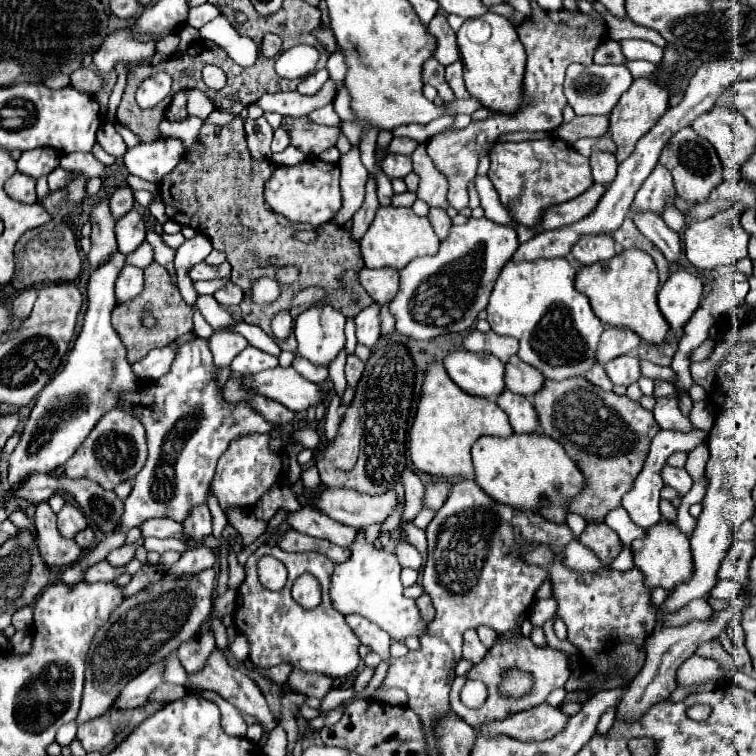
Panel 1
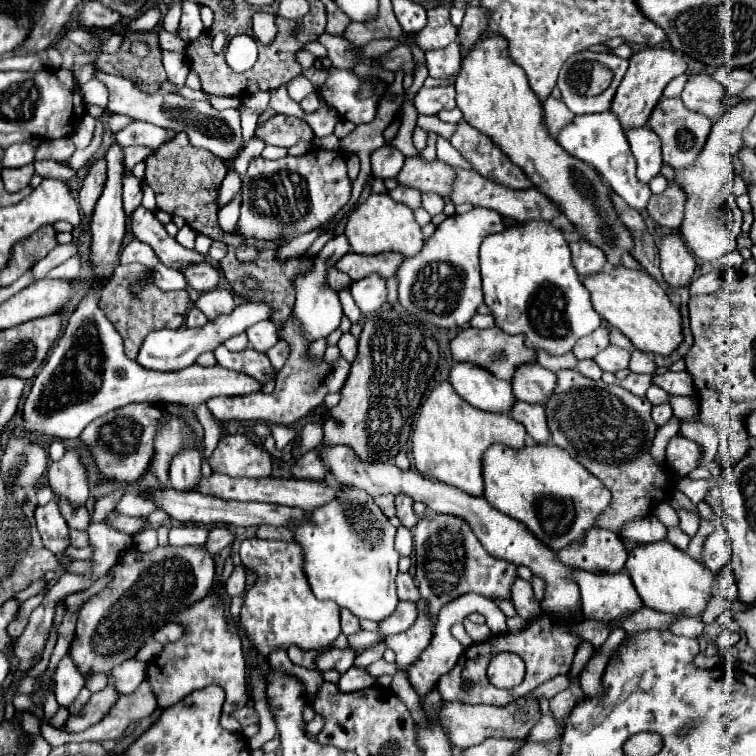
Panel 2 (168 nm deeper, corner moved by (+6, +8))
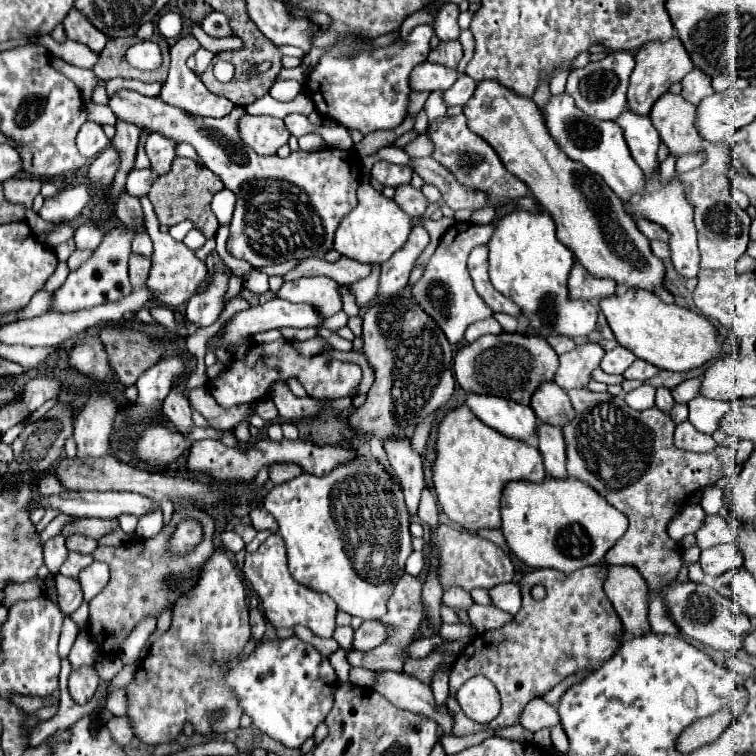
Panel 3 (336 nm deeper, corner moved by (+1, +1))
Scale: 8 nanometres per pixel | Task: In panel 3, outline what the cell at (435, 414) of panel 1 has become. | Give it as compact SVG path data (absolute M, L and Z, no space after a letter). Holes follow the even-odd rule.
M466 406L450 410L438 428L438 456L434 462L434 490L444 514L468 532L500 528L500 496L508 482L542 482L546 478L542 454L526 442L512 442L480 426Z

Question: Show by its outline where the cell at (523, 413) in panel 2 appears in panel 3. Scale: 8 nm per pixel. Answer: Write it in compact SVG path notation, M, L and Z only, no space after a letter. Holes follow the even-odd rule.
M540 424L540 434L536 434L536 438L538 438L538 450L542 452L548 476L568 478L568 472L566 472L566 442L564 442L562 430L556 428L556 426Z

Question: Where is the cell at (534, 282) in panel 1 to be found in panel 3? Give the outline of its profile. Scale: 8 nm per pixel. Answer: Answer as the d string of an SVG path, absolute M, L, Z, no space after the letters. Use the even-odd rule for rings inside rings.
M514 208L494 224L490 248L492 286L522 306L530 326L540 334L588 336L596 328L596 308L588 300L570 300L566 280L574 266L574 254L556 238L556 226L544 208Z

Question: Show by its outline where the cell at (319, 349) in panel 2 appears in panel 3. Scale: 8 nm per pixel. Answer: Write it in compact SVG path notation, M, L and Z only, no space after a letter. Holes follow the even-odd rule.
M340 311L334 316L326 319L322 325L332 332L336 332L336 330L338 330L340 327L347 325L348 319L349 317L346 315L346 313L344 311Z

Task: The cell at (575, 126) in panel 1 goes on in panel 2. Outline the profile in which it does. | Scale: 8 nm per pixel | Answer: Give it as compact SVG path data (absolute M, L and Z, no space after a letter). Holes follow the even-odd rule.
M549 97L543 103L543 113L545 113L545 127L553 139L557 139L561 130L575 119L575 113L571 113L563 101L557 101L553 97Z

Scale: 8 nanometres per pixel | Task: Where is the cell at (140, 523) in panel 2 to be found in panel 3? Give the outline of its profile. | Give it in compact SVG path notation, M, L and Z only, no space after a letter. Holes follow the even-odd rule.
M82 518L82 520L74 520L74 522L68 522L64 528L62 528L62 536L68 538L72 534L82 534L82 536L90 536L90 538L100 538L104 534L108 534L110 530L114 530L118 526L116 518L112 520L100 520L100 518Z

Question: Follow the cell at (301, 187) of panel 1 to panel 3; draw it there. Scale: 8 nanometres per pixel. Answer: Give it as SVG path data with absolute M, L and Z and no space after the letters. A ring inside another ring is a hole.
M118 90L110 96L108 106L126 122L136 122L150 132L162 130L170 134L170 138L180 138L180 142L188 142L196 148L202 164L236 194L228 252L234 258L250 262L254 268L312 256L324 258L324 254L332 250L332 238L340 218L356 206L360 162L354 150L322 148L318 152L298 150L288 158L258 156L254 150L248 150L248 146L242 146L236 134L236 118L244 114L240 106L220 120L188 118L180 114L180 110L172 110L172 106L164 106L160 98L148 98L134 90Z

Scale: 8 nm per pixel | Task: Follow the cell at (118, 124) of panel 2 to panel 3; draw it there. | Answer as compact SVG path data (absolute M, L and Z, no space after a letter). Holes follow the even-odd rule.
M90 102L90 104L86 104L86 112L88 112L88 120L92 120L92 122L98 122L98 124L114 124L116 122L116 116L110 110L110 106Z

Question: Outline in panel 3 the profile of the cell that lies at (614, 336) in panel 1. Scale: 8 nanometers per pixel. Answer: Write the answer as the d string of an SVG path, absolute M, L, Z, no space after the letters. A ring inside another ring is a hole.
M586 342L566 354L560 354L560 368L554 382L564 390L584 388L590 382L592 370L598 368L602 356L604 350L596 342Z

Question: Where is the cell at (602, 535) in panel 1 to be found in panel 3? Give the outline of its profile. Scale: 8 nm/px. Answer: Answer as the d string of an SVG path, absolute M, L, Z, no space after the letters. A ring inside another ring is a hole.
M604 564L604 568L608 570L604 590L616 608L624 630L632 636L644 636L652 632L648 622L650 590L644 578L640 578L640 572L632 570L630 566L610 568Z

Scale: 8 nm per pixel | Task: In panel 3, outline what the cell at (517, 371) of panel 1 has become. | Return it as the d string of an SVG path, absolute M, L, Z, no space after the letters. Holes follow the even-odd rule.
M542 382L532 396L532 410L540 418L540 422L550 426L568 426L574 418L574 408L570 404L568 394L558 388L554 382Z

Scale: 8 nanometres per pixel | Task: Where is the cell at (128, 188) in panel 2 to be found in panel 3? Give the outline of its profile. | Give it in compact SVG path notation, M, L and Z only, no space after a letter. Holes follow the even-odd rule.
M132 168L126 178L126 190L128 190L128 194L140 198L140 196L148 194L148 186L152 186L152 180L154 180L152 168L144 168L144 170Z

